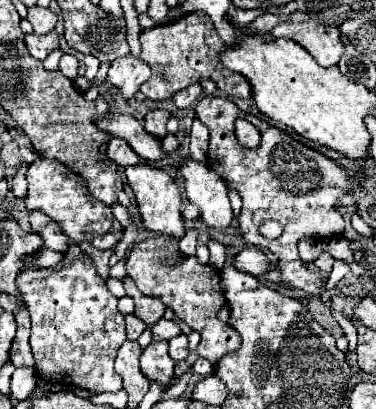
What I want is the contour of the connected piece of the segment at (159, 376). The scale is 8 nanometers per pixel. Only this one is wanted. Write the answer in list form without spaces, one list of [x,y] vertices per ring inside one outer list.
[[[154,341],[142,351],[140,369],[150,383],[158,383],[164,389],[168,389],[170,381],[174,379],[174,367],[176,361],[168,355],[168,343]]]

